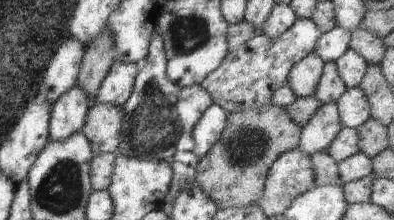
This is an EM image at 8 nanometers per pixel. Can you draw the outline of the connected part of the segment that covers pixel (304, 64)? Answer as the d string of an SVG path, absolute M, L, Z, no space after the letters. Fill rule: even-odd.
M314 53L308 54L290 68L286 86L295 92L297 97L314 97L324 65L322 58L318 58Z

